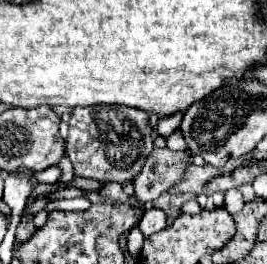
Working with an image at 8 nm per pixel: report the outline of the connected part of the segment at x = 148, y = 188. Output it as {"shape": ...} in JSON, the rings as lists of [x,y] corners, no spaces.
{"shape":[[[153,148],[141,174],[133,180],[135,196],[147,204],[181,182],[187,166],[191,164],[191,150],[175,152],[169,148]]]}

